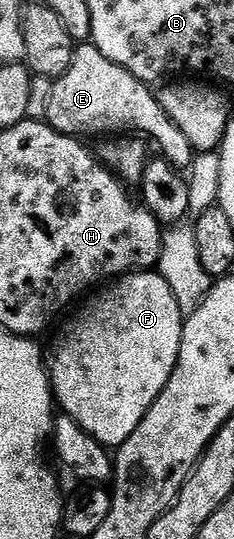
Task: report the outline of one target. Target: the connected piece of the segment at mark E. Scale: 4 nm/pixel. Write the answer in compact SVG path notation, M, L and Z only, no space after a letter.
M91 42L78 44L69 69L52 84L46 122L63 135L117 135L136 133L151 137L161 149L160 156L180 171L190 168L195 150L185 133L160 105L148 84L114 65Z

